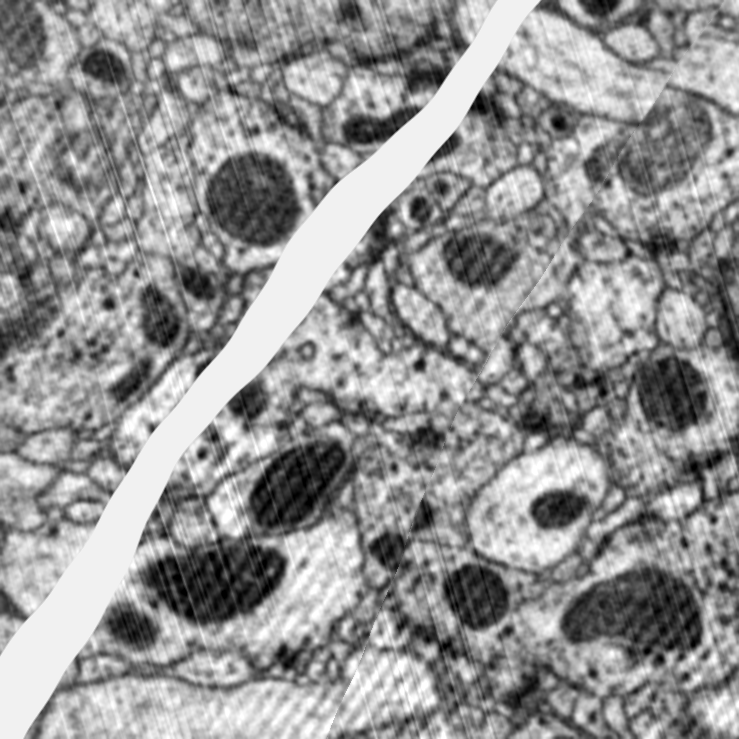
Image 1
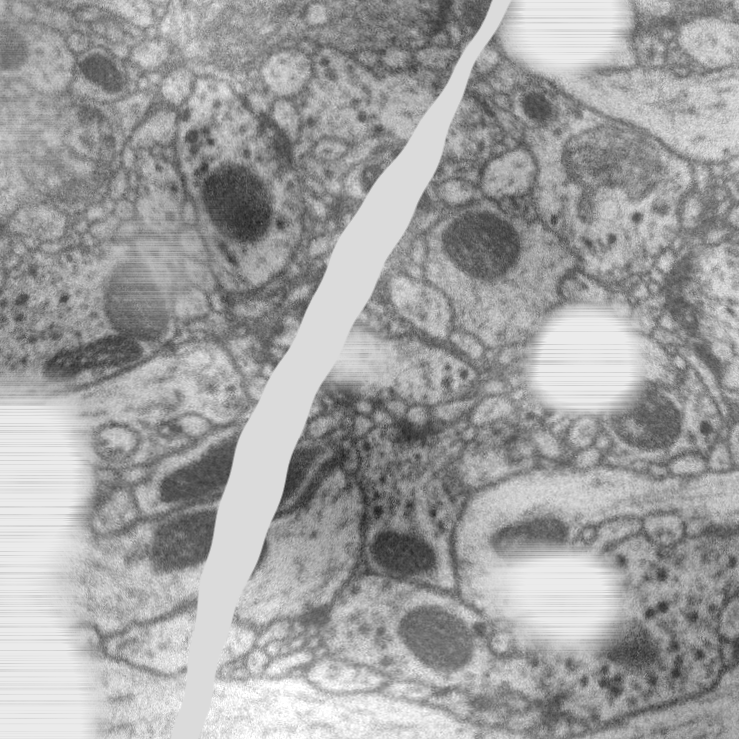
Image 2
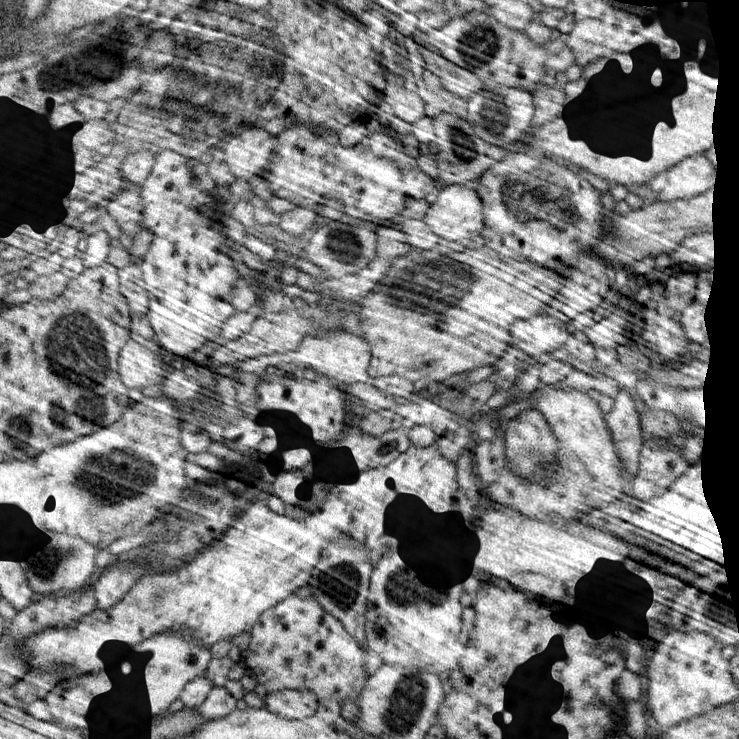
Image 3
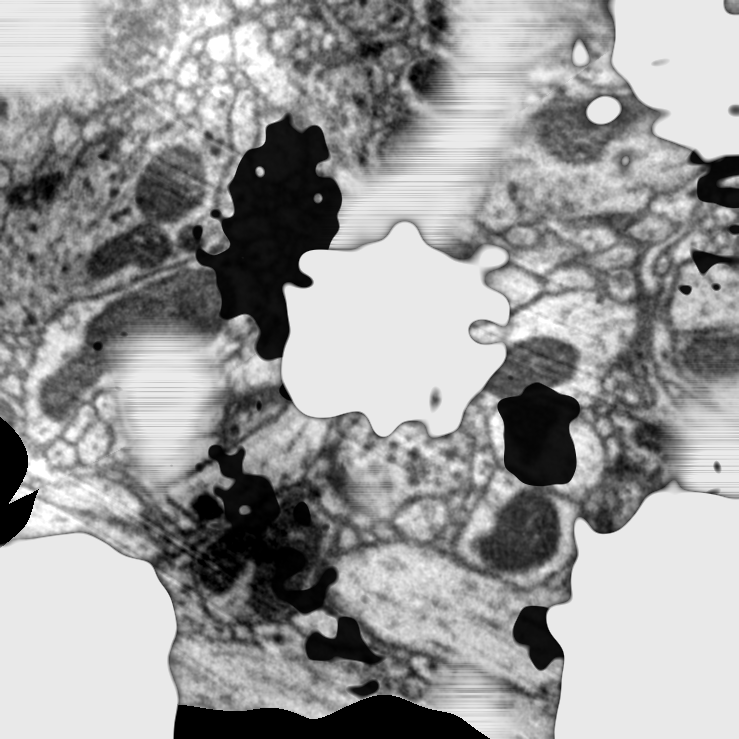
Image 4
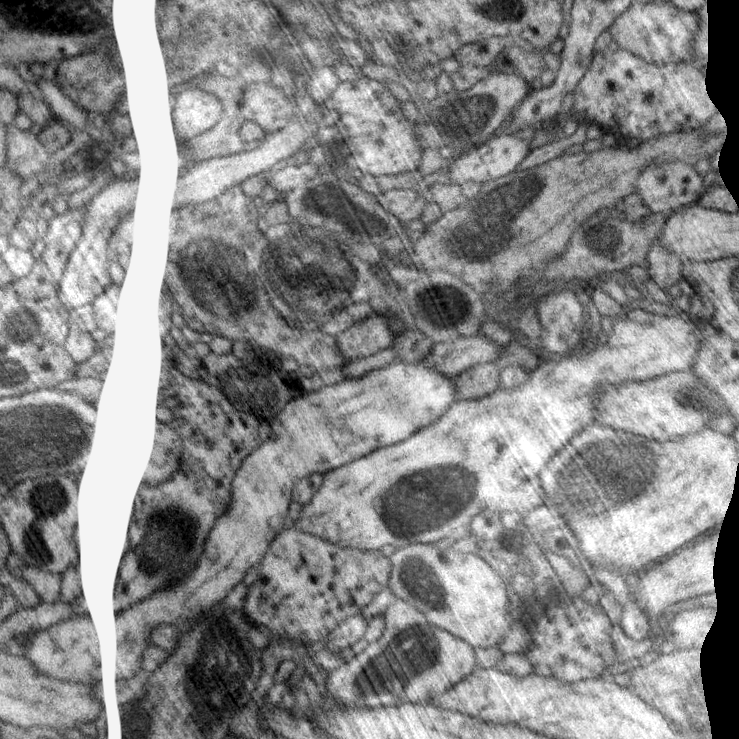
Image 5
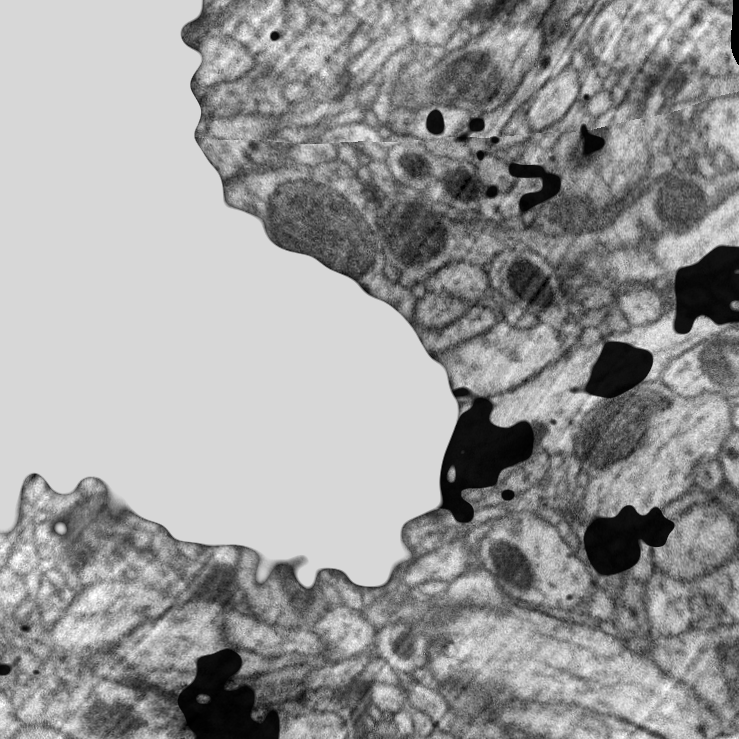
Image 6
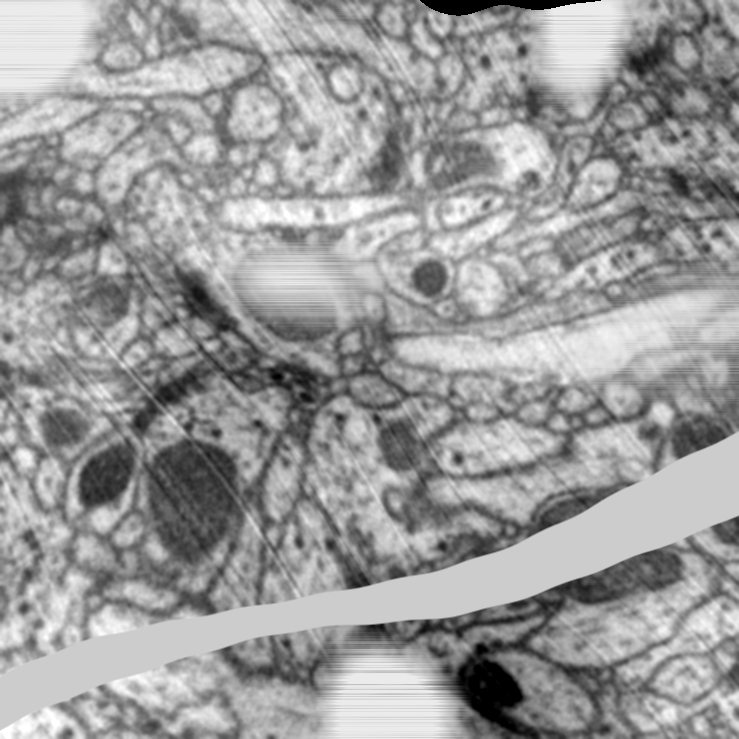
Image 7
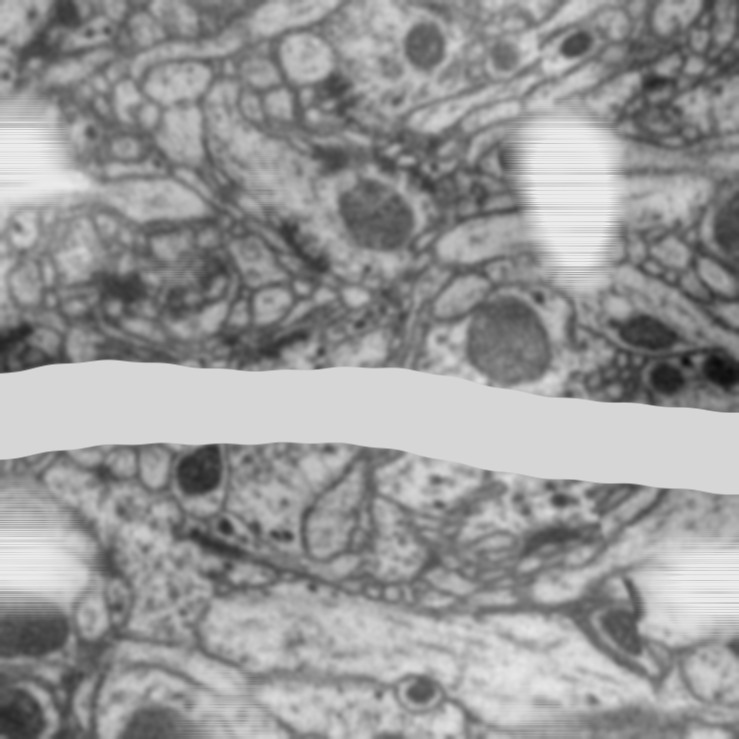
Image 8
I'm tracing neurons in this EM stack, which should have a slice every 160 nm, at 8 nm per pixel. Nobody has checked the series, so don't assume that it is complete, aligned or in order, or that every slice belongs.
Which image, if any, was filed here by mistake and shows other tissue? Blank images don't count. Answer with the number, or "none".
none

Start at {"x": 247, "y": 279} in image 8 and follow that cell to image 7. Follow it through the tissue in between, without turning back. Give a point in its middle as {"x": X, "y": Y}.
{"x": 159, "y": 312}

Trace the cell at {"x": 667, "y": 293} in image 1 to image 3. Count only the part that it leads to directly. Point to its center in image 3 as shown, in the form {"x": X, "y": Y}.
{"x": 590, "y": 477}

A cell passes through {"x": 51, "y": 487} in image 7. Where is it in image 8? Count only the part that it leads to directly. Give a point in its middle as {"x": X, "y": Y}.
{"x": 155, "y": 463}

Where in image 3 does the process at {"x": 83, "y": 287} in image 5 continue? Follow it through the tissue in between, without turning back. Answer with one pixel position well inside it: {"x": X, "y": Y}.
{"x": 135, "y": 289}

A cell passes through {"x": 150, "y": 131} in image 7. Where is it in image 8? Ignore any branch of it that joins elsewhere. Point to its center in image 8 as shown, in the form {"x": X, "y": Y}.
{"x": 183, "y": 139}

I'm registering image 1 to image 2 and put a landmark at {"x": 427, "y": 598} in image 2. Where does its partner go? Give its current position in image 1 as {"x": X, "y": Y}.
{"x": 461, "y": 554}

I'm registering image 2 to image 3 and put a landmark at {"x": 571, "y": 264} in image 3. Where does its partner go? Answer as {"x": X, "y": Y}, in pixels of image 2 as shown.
{"x": 630, "y": 229}

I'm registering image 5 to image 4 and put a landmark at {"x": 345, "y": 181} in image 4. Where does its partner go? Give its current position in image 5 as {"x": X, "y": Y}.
{"x": 237, "y": 310}

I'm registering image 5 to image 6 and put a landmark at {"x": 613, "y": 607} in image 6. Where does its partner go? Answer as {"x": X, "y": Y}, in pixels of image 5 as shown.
{"x": 556, "y": 648}

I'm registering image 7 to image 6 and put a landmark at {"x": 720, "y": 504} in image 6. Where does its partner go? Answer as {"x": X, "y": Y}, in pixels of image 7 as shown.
{"x": 733, "y": 646}

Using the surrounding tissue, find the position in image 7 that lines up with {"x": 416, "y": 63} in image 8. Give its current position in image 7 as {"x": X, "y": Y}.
{"x": 353, "y": 142}

